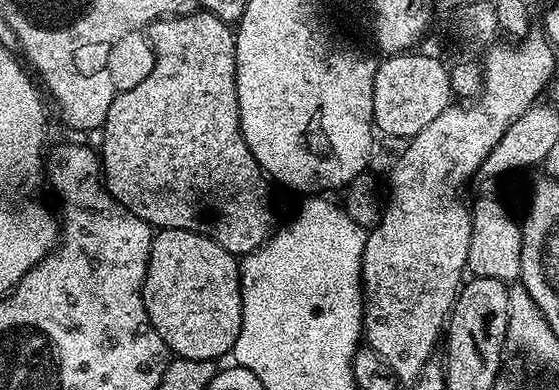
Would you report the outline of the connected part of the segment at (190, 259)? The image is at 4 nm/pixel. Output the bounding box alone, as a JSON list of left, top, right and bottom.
[141,228,241,361]

